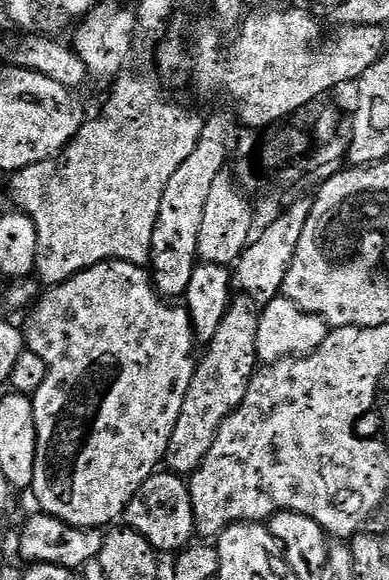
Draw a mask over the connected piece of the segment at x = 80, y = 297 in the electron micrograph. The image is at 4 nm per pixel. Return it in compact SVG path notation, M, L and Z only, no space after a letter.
M112 261L96 264L72 276L67 282L60 283L59 286L49 287L35 301L26 316L26 348L36 352L36 356L40 356L40 360L44 360L46 365L44 384L40 384L40 388L32 396L38 437L32 495L34 494L35 500L38 501L37 509L43 514L51 514L64 520L70 526L79 526L81 530L109 527L125 515L126 506L132 500L132 496L136 496L136 488L140 488L140 484L144 484L144 480L148 480L148 476L155 474L163 465L166 449L172 440L172 428L176 428L176 420L180 420L184 396L188 396L188 384L192 384L196 365L196 343L190 311L185 305L171 304L163 298L154 289L151 275L143 267L131 262Z

